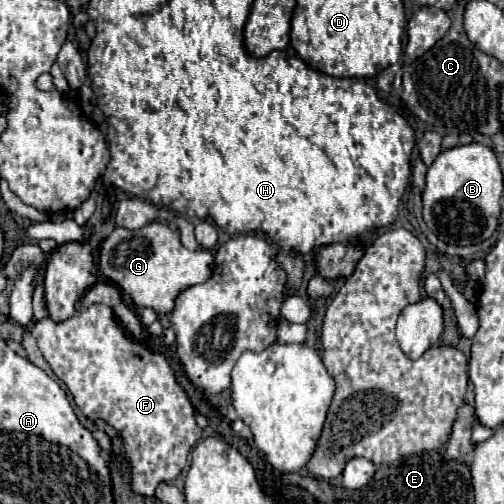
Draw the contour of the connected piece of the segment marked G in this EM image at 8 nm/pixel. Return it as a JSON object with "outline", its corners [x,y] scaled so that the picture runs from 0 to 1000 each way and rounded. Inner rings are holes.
{"outline":[[[302,440],[274,456],[230,452],[198,496],[198,536],[254,579],[274,611],[306,611],[313,623],[337,623],[353,583],[377,567],[401,563],[425,536],[421,496],[373,496],[357,480],[357,460],[325,440]]]}

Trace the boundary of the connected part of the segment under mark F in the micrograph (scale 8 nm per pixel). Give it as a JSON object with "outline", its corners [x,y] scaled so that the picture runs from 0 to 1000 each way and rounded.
{"outline":[[[183,603],[163,619],[151,619],[135,635],[107,639],[99,631],[79,635],[63,655],[87,714],[99,722],[103,738],[131,762],[151,806],[171,829],[198,829],[218,841],[246,877],[246,929],[266,980],[306,984],[321,956],[345,956],[373,917],[373,901],[385,881],[401,869],[401,849],[389,841],[389,813],[353,762],[333,710],[321,698],[302,698],[258,663],[234,639],[222,607]]]}

